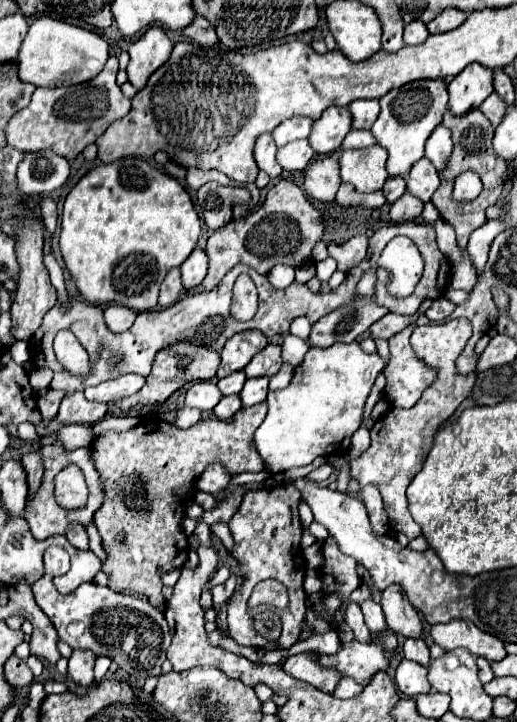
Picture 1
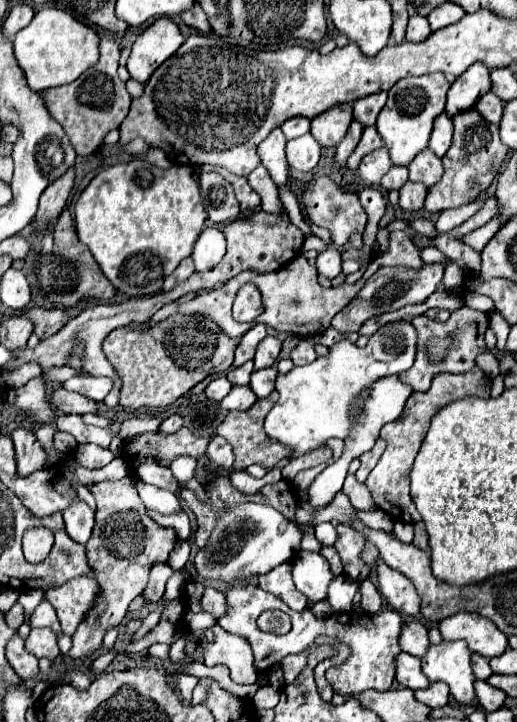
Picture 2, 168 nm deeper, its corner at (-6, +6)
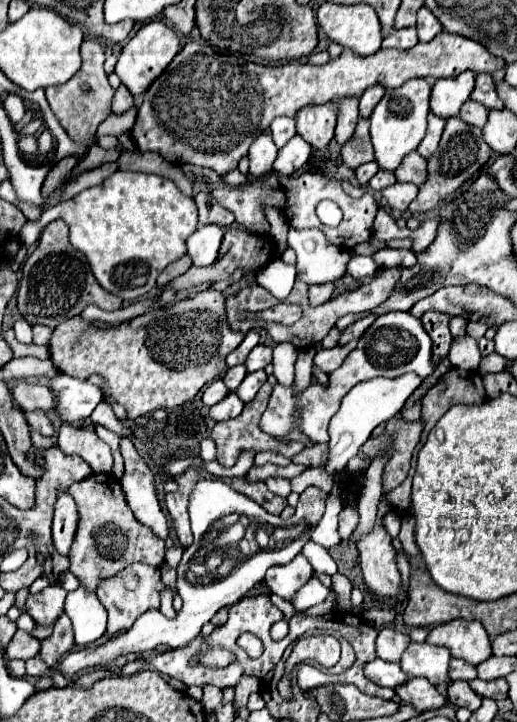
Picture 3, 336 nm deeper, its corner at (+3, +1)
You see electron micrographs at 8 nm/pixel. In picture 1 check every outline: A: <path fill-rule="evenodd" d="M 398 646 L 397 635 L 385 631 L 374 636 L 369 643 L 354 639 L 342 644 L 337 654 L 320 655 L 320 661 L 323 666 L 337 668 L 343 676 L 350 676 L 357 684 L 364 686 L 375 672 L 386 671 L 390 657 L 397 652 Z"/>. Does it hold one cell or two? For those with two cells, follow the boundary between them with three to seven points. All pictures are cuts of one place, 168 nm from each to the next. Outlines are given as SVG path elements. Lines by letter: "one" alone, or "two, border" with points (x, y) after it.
A: one

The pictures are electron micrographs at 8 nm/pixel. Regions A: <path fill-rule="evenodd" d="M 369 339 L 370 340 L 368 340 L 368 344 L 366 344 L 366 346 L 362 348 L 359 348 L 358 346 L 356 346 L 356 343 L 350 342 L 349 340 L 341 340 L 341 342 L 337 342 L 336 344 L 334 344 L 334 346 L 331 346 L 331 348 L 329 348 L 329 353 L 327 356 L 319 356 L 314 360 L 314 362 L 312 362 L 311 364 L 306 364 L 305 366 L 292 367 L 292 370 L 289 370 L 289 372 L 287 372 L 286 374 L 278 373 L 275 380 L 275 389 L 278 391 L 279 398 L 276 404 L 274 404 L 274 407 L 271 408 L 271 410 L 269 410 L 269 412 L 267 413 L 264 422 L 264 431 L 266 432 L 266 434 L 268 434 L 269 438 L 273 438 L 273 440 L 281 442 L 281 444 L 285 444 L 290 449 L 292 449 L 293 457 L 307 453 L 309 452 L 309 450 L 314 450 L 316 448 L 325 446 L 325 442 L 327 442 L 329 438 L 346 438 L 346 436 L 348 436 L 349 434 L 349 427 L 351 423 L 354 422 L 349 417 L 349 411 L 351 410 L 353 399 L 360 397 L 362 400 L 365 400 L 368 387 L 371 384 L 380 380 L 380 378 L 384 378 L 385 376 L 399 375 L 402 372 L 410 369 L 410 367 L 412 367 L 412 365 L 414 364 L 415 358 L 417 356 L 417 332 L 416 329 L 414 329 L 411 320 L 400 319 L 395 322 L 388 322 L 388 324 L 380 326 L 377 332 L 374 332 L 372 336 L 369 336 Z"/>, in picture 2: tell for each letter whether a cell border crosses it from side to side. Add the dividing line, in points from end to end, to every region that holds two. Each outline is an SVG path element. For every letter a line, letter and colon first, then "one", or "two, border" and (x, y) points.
A: one

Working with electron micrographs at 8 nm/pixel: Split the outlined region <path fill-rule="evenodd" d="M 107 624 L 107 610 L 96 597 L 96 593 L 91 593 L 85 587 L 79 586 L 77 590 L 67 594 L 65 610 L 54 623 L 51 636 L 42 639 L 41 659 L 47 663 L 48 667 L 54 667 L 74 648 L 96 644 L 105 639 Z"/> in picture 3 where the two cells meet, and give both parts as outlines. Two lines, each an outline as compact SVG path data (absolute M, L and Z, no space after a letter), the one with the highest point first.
M79 586L67 594L64 612L71 619L77 647L89 646L105 639L108 613L96 593Z
M63 612L52 627L51 636L42 639L40 657L51 668L76 647L71 619Z

